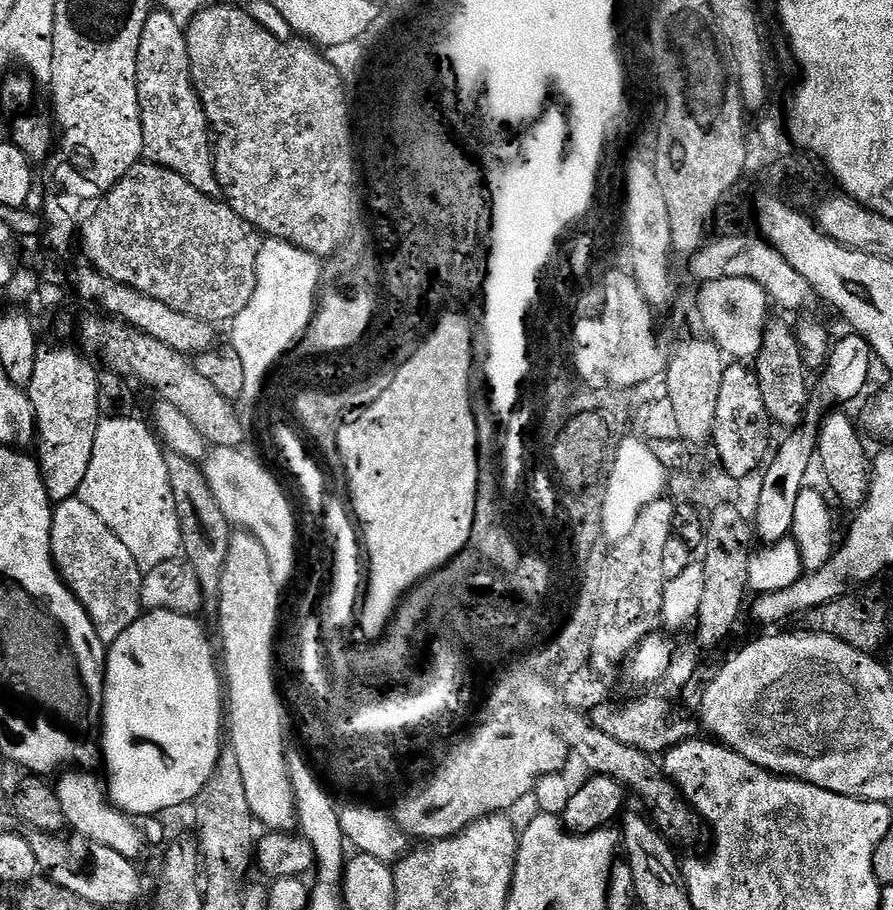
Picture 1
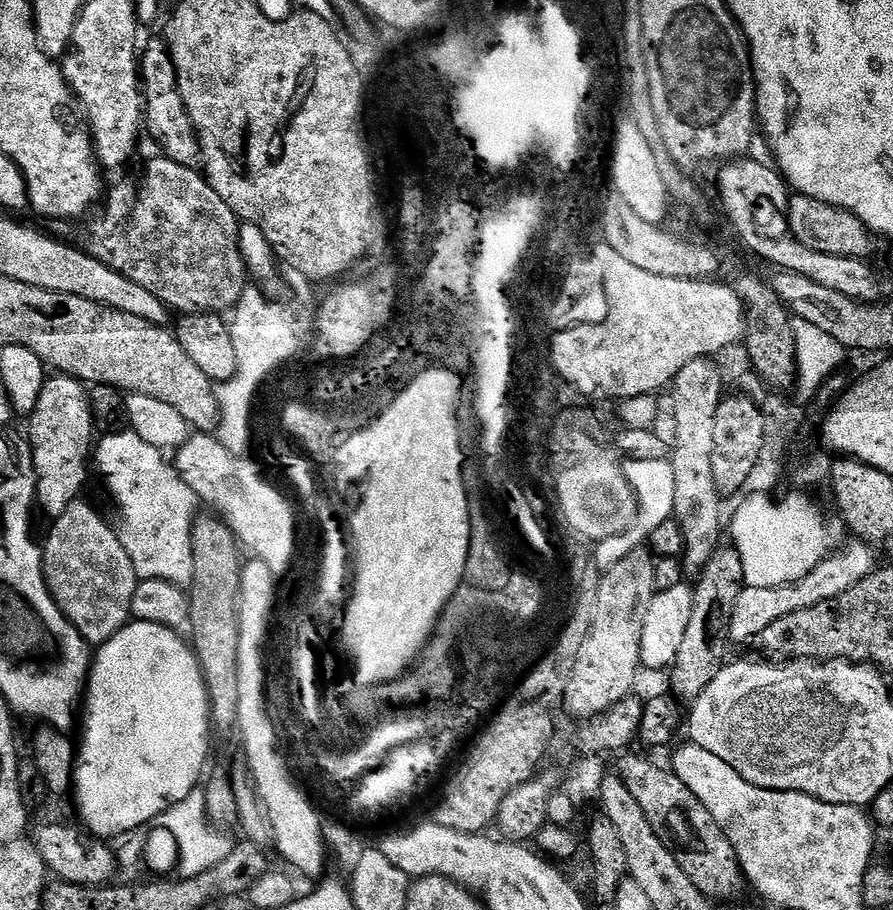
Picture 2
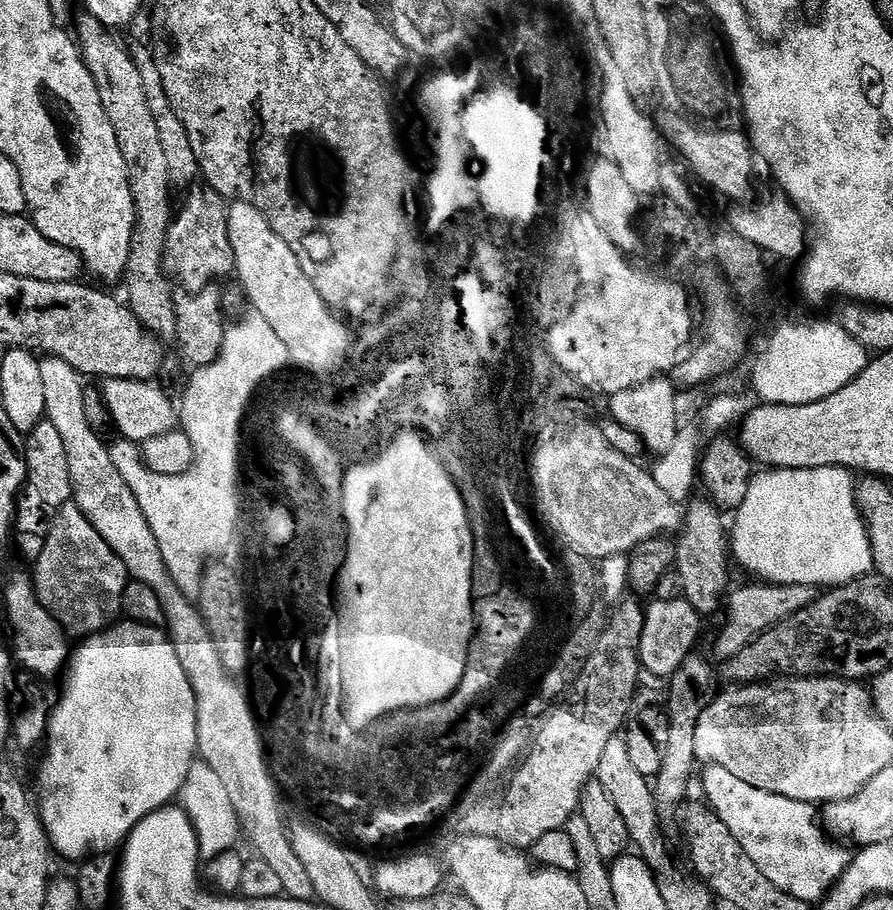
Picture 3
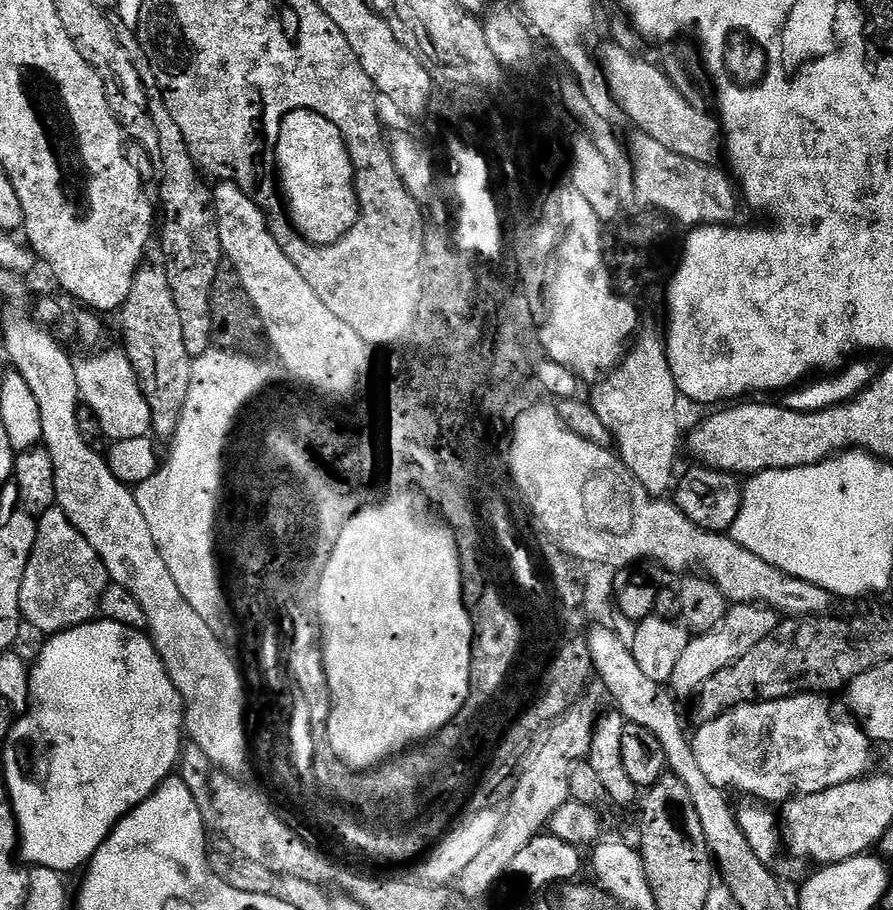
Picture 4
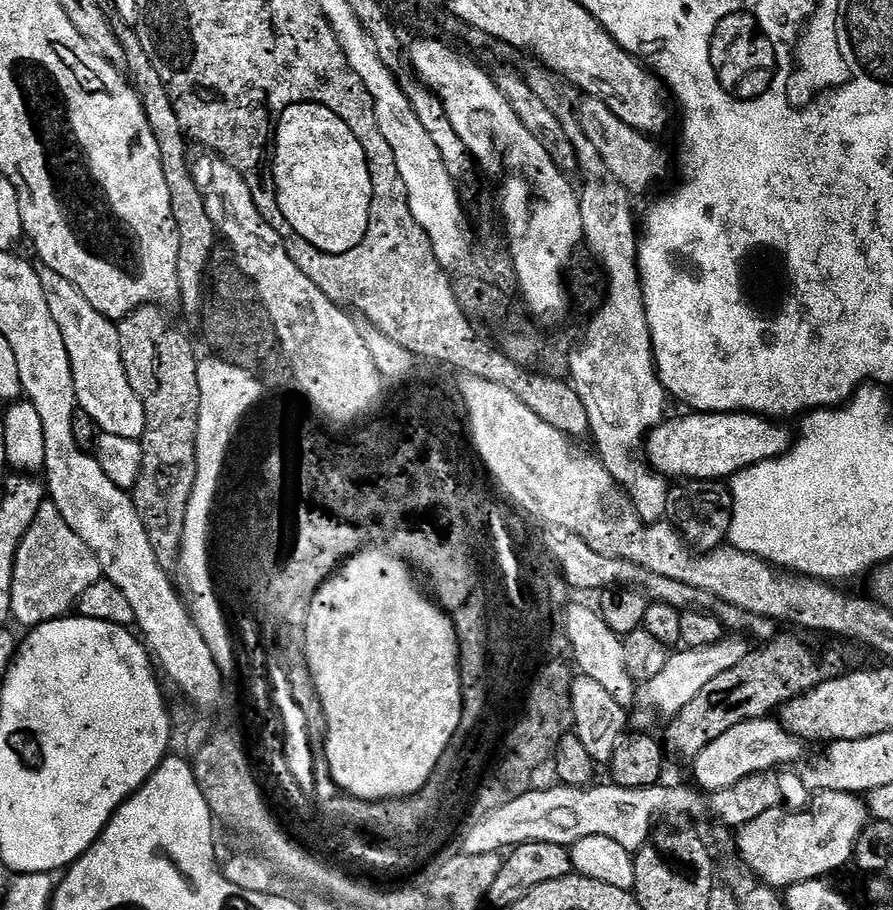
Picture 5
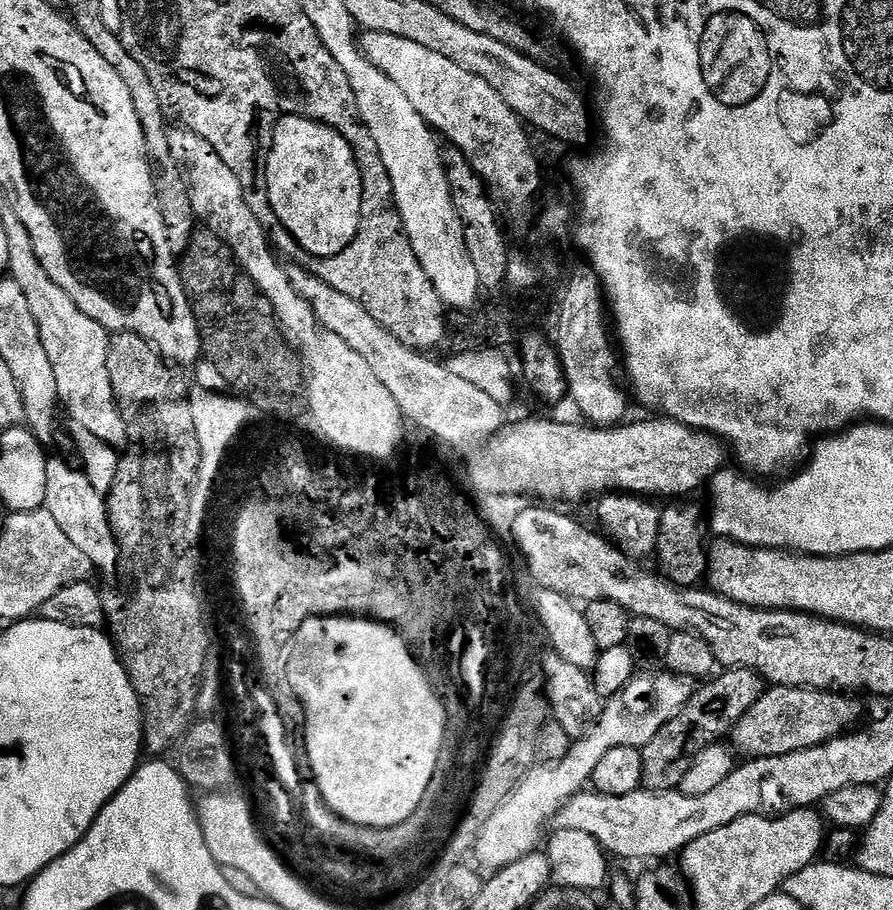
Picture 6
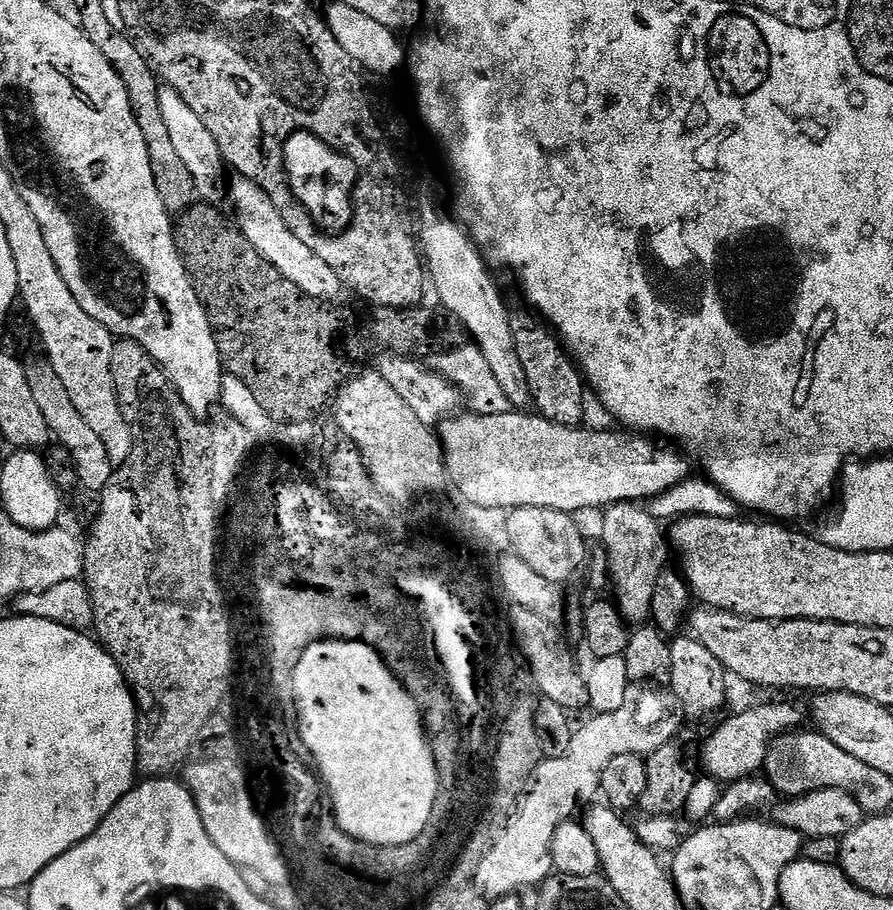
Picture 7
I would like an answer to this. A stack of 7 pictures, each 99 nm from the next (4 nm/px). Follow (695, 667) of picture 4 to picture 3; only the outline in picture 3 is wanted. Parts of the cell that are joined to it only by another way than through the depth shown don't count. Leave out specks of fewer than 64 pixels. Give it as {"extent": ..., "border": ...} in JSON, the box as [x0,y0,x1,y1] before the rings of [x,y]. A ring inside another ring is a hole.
{"extent":[716,583,818,661],"border":[[[752,583],[756,584],[748,584],[745,588],[738,589],[733,596],[731,593],[727,597],[726,611],[723,613],[724,625],[721,626],[720,637],[716,640],[716,652],[721,661],[729,660],[734,654],[738,654],[738,650],[757,640],[763,632],[793,616],[798,610],[810,606],[818,595],[817,589],[810,584]]]}

